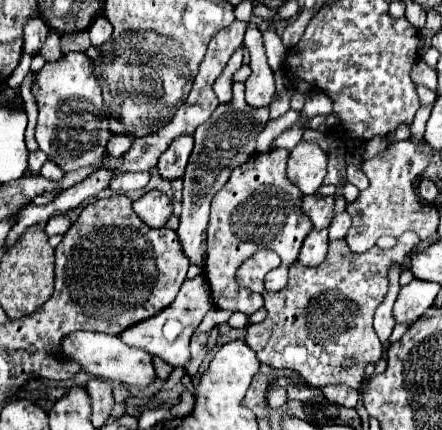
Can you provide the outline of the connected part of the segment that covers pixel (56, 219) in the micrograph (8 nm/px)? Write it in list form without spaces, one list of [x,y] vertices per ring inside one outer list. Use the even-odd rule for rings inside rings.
[[[52,216],[46,224],[46,234],[52,236],[52,234],[66,234],[68,228],[72,226],[72,222],[66,218],[66,216]]]

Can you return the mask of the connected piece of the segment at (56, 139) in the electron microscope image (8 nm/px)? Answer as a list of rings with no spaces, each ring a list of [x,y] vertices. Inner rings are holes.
[[[66,52],[60,60],[44,64],[36,76],[34,76],[34,84],[32,84],[32,96],[38,104],[38,122],[36,122],[36,142],[40,146],[42,152],[46,152],[46,156],[58,164],[64,172],[70,170],[78,170],[84,166],[92,166],[92,164],[102,164],[106,158],[106,144],[112,138],[110,130],[108,130],[108,118],[102,116],[102,92],[100,92],[100,84],[94,76],[94,68],[92,68],[92,60],[84,54],[84,52]]]

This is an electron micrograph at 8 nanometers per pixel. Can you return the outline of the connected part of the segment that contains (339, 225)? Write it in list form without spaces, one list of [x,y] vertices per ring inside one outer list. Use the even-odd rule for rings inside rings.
[[[340,212],[334,216],[334,220],[330,222],[328,226],[328,238],[330,240],[338,240],[338,238],[344,238],[344,232],[348,232],[348,226],[350,226],[350,216],[348,212]]]

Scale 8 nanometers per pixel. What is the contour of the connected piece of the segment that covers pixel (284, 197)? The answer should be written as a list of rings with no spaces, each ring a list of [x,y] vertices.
[[[276,148],[268,154],[254,154],[240,168],[234,168],[224,188],[212,200],[210,224],[208,224],[208,258],[206,278],[210,284],[212,300],[216,308],[240,310],[246,316],[254,314],[262,306],[262,296],[240,288],[234,280],[236,270],[258,250],[274,250],[282,264],[267,274],[264,280],[268,291],[277,292],[288,282],[288,266],[298,260],[298,250],[312,230],[310,220],[300,212],[300,190],[284,176],[288,150]]]

